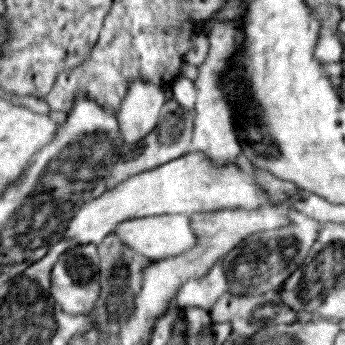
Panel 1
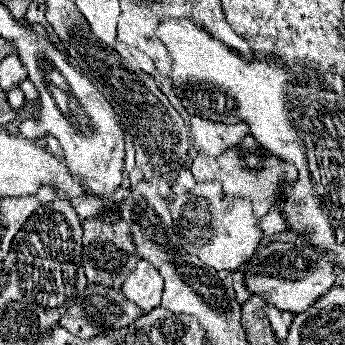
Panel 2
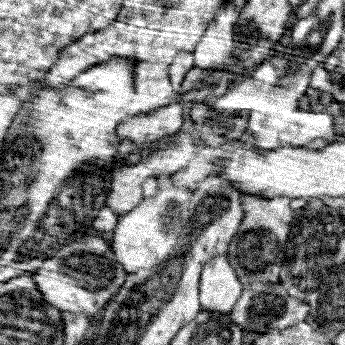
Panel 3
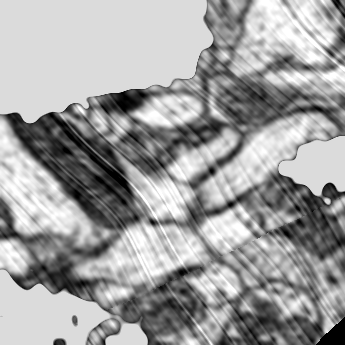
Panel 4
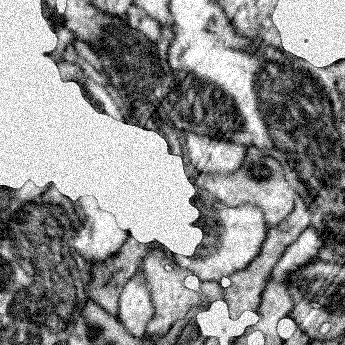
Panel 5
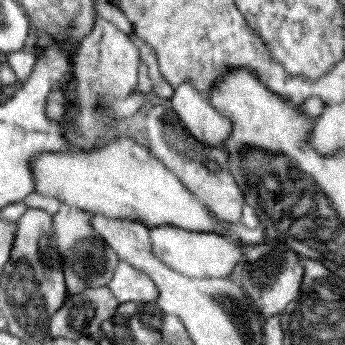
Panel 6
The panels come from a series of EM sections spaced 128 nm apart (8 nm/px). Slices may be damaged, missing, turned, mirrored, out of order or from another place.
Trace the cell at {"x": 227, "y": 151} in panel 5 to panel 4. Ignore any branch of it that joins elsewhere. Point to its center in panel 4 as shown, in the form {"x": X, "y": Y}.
{"x": 170, "y": 112}

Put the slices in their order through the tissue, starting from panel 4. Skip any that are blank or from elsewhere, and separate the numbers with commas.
4, 1, 6, 3, 2, 5

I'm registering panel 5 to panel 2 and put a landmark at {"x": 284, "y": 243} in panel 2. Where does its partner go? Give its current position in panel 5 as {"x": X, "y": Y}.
{"x": 283, "y": 257}

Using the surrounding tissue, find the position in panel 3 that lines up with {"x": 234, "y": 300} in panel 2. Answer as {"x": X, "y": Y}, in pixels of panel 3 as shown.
{"x": 120, "y": 310}

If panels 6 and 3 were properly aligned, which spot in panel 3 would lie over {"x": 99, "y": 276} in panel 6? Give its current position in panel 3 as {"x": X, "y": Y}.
{"x": 251, "y": 273}

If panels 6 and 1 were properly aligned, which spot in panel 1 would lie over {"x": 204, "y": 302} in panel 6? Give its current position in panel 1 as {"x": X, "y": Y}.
{"x": 143, "y": 284}

